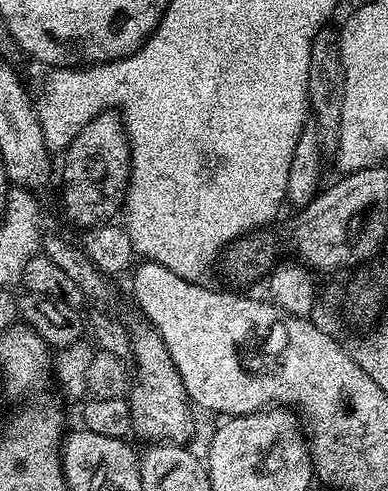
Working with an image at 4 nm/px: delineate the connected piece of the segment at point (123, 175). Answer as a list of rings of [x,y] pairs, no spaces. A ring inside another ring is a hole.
[[[107,111],[99,115],[99,117],[93,117],[89,123],[84,126],[74,137],[74,142],[70,144],[70,148],[65,150],[64,157],[66,157],[66,166],[62,169],[62,201],[66,204],[66,213],[70,216],[70,221],[74,225],[79,225],[82,231],[89,231],[96,228],[97,225],[105,225],[113,222],[114,217],[119,216],[120,210],[123,208],[126,200],[126,190],[130,184],[130,139],[126,132],[126,123],[122,120],[121,112]]]

